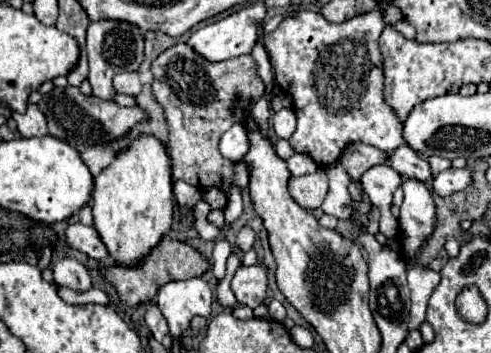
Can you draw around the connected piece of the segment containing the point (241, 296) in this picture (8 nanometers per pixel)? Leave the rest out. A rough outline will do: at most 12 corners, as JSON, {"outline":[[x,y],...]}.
{"outline":[[241,264],[231,280],[239,304],[265,304],[267,266]]}

